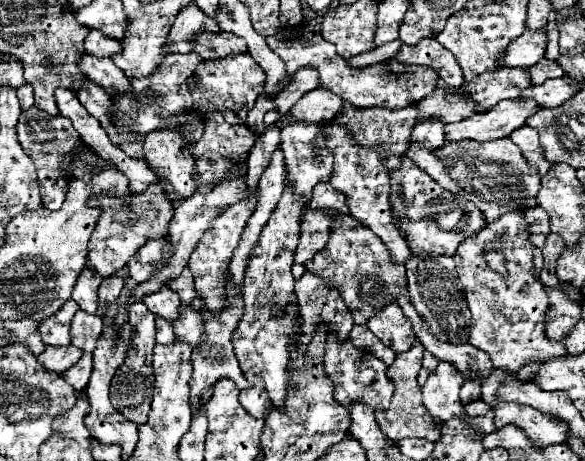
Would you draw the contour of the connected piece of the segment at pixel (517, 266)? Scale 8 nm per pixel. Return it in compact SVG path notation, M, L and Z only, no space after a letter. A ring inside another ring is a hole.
M507 213L495 223L487 223L475 237L463 241L457 249L457 275L465 285L465 297L473 315L469 343L489 353L493 367L515 373L525 361L549 361L567 355L561 343L551 343L545 337L547 293L533 267L533 245L529 241L529 225L523 213ZM497 249L505 253L507 273L493 273L485 265L485 253Z

